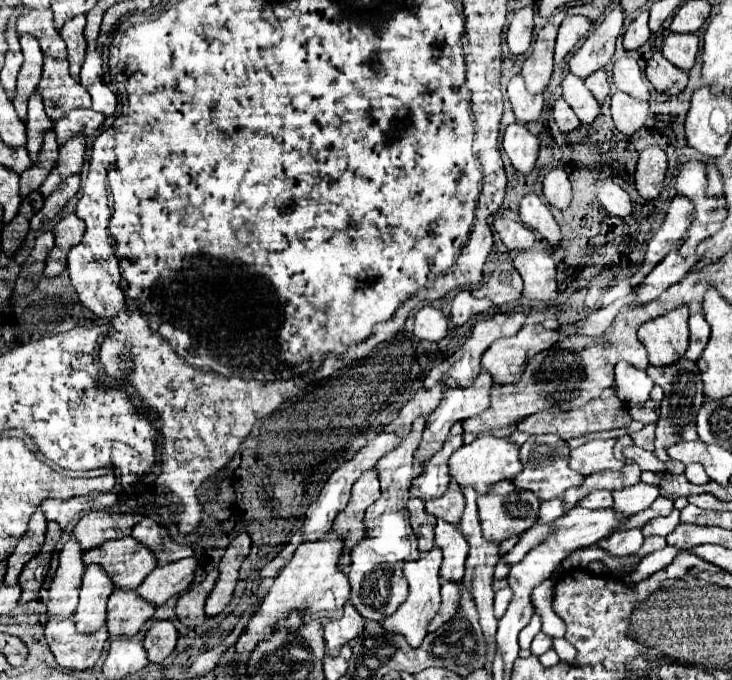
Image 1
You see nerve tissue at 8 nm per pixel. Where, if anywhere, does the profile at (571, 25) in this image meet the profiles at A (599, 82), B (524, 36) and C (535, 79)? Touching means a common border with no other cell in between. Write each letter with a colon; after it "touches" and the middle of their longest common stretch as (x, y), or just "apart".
A: apart
B: apart
C: touches (556, 38)

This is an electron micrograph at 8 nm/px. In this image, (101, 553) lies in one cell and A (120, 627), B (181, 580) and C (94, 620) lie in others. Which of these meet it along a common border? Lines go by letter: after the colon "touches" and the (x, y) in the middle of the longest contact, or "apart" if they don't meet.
A: touches (125, 588)
B: touches (146, 576)
C: touches (104, 569)

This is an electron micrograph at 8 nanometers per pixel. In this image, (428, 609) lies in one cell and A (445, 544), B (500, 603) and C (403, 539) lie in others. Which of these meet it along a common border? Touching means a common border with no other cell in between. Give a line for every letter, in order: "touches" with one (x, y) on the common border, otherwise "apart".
A: touches (442, 561)
B: apart
C: touches (407, 586)

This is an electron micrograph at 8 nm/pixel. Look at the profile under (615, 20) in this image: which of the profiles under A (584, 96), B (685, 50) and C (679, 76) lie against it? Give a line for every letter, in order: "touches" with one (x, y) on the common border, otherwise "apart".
A: touches (575, 74)
B: apart
C: apart

